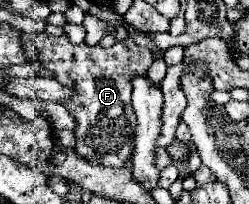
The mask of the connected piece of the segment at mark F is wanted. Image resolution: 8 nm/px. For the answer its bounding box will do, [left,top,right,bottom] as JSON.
[23,33,153,169]

